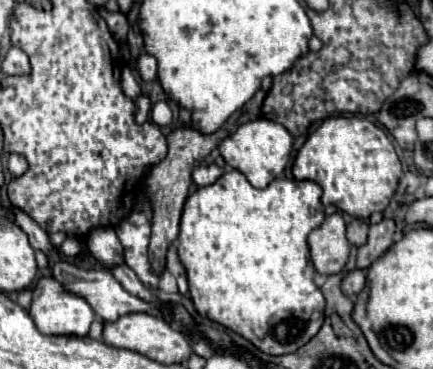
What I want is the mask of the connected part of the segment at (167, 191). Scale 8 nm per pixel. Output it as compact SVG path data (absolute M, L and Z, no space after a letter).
M178 128L174 132L170 132L170 136L168 136L168 156L162 162L158 162L146 176L146 192L152 200L152 210L154 210L148 254L150 254L152 270L156 274L164 272L166 250L172 244L172 240L178 236L182 208L184 208L184 202L188 198L188 188L192 184L190 174L220 144L220 140L222 140L222 130L214 132L214 134L202 134L196 128Z

